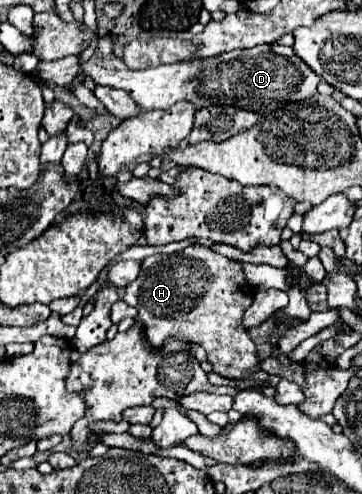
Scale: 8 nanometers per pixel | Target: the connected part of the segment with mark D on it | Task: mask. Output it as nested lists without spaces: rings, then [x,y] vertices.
[[[101,37],[95,55],[85,65],[79,65],[77,57],[65,57],[65,59],[51,61],[51,63],[41,61],[39,77],[47,79],[59,87],[67,87],[79,73],[83,73],[83,75],[93,77],[97,85],[107,85],[113,89],[127,91],[143,111],[169,109],[177,101],[189,101],[197,109],[211,107],[211,105],[233,105],[233,107],[241,107],[241,109],[247,109],[247,111],[253,111],[259,115],[267,115],[269,111],[275,111],[277,107],[285,107],[285,103],[303,101],[303,99],[313,97],[317,93],[317,85],[321,81],[321,75],[317,75],[307,63],[303,63],[303,59],[297,59],[297,55],[291,47],[277,45],[277,43],[257,45],[253,49],[235,49],[235,51],[227,51],[227,53],[221,53],[221,55],[215,55],[209,59],[193,59],[193,61],[181,61],[181,63],[171,63],[171,65],[159,65],[159,67],[145,69],[145,71],[129,71],[125,67],[125,63],[113,55],[111,45],[113,45],[111,39]]]

